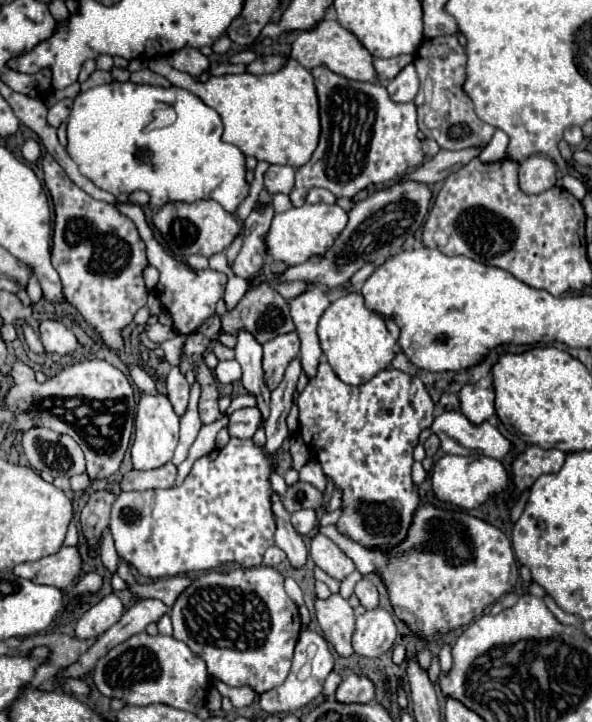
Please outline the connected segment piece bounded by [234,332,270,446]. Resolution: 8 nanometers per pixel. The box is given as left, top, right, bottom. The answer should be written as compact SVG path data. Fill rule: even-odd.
M240 332L238 334L238 344L234 348L236 360L242 368L242 384L244 388L256 398L256 408L262 412L262 424L252 436L252 442L256 446L264 446L266 434L264 434L264 424L268 420L270 408L270 390L264 384L264 372L262 372L262 346L254 340L250 332Z

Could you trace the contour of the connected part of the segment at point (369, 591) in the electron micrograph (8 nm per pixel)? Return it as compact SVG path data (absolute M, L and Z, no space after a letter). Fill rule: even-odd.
M362 578L362 580L356 584L354 594L358 596L360 604L362 604L366 610L374 610L374 608L378 606L378 590L376 590L376 586L374 586L370 580L366 580L366 578Z

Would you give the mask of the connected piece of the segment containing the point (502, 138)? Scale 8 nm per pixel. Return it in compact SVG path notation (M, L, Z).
M496 130L496 134L490 140L490 144L480 152L478 158L482 162L498 162L498 160L504 158L506 146L508 146L508 136L502 130Z

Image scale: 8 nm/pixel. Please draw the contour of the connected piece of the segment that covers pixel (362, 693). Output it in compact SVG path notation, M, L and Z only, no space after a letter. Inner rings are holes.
M350 674L346 676L338 690L336 690L336 700L344 702L344 704L352 704L352 702L360 702L366 704L374 698L374 684L372 680L368 680L366 676L358 676L358 674Z

